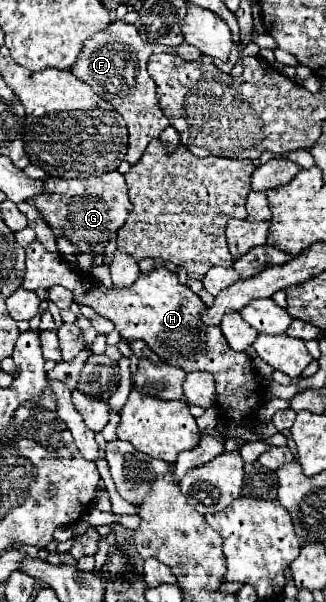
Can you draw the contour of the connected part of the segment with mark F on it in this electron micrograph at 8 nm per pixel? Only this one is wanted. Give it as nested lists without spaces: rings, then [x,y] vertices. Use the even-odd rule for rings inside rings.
[[[116,20],[112,22],[106,30],[90,36],[84,44],[82,44],[82,50],[78,54],[78,60],[74,62],[74,66],[70,68],[70,72],[84,80],[86,84],[92,86],[92,90],[96,94],[102,94],[102,96],[108,96],[108,90],[110,90],[110,96],[114,94],[116,96],[116,90],[120,90],[120,96],[124,94],[136,94],[136,102],[130,102],[130,100],[124,100],[124,102],[116,102],[116,108],[118,112],[122,114],[122,118],[126,120],[126,128],[128,128],[128,134],[130,134],[130,142],[128,142],[128,154],[126,154],[126,160],[130,164],[136,164],[140,158],[142,158],[142,152],[146,150],[148,142],[158,138],[162,134],[162,130],[168,126],[168,118],[162,114],[160,106],[158,106],[158,98],[156,98],[156,84],[154,80],[150,78],[148,70],[146,70],[146,64],[148,64],[148,58],[154,54],[154,52],[166,52],[166,54],[176,54],[184,60],[198,60],[198,56],[202,56],[198,52],[198,48],[182,42],[180,46],[176,48],[170,48],[170,46],[158,46],[158,44],[148,44],[144,42],[136,28],[124,20]]]

